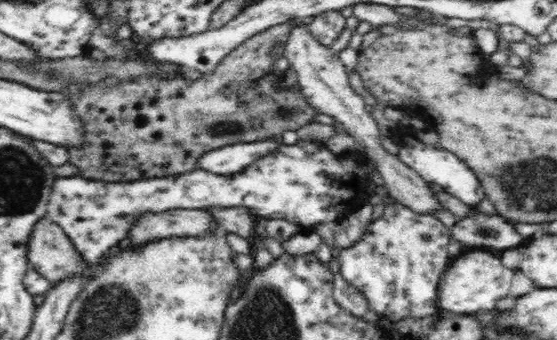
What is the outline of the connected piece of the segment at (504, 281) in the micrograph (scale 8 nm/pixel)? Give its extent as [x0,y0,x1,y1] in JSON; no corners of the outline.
[438,249,514,314]

